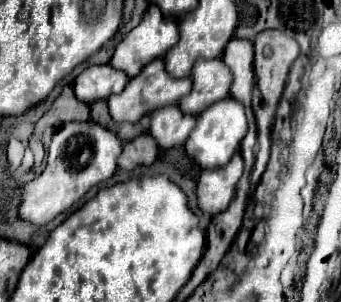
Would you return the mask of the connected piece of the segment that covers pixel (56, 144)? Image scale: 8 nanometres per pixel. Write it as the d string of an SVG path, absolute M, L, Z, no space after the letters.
M68 122L54 136L48 148L46 170L22 190L22 218L36 226L48 224L60 212L68 210L92 186L108 180L116 170L116 160L122 152L118 136L96 122Z

